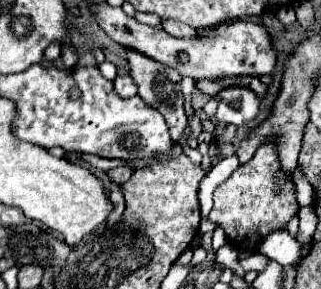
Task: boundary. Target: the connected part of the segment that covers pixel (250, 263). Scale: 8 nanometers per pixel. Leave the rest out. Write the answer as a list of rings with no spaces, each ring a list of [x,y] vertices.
[[[255,252],[253,256],[249,256],[249,258],[245,258],[245,260],[241,260],[239,264],[243,266],[243,270],[245,272],[249,272],[249,270],[255,270],[255,272],[261,272],[263,268],[265,268],[265,264],[267,264],[267,256],[263,256],[263,254],[259,254],[259,252]]]

